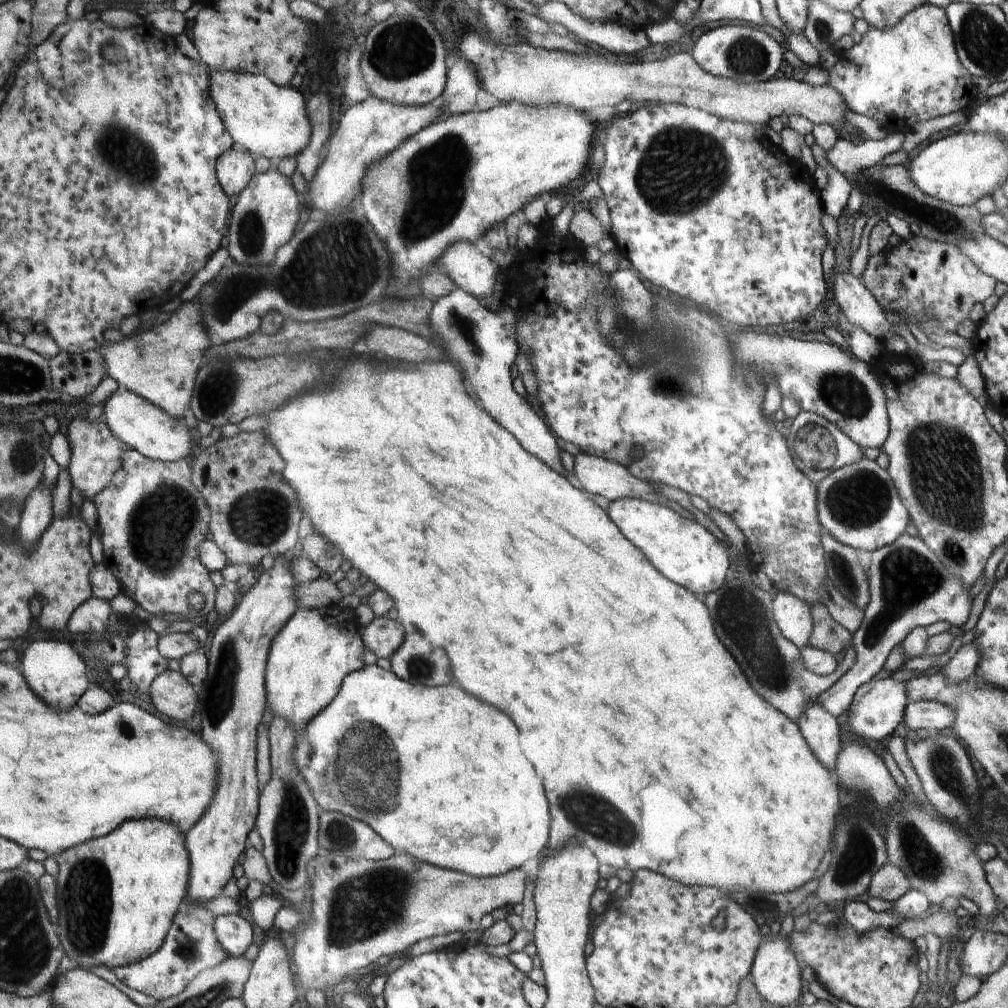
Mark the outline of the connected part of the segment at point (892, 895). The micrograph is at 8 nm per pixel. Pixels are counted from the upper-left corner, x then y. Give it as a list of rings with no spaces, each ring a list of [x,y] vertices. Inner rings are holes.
[[[886,862],[878,872],[875,872],[868,886],[869,896],[892,902],[902,898],[910,889],[908,876],[900,868],[896,868],[892,862]]]

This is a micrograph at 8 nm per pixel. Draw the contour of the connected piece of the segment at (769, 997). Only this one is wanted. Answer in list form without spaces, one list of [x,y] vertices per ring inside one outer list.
[[[778,933],[772,940],[760,946],[750,976],[758,994],[766,1003],[779,1007],[794,1004],[802,994],[802,967],[796,958],[795,948],[791,945],[791,938]]]

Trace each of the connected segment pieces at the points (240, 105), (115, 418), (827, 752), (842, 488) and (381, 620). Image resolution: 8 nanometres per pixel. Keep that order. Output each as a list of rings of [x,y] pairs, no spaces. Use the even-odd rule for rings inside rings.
[[[212,71],[212,94],[220,114],[223,115],[223,121],[240,149],[257,157],[265,156],[275,162],[290,156],[297,157],[311,144],[313,128],[307,104],[302,94],[291,86],[276,86],[276,83],[264,75]]]
[[[122,389],[105,402],[104,416],[120,440],[142,454],[164,462],[186,460],[194,450],[195,434],[168,410],[130,389]]]
[[[820,701],[812,702],[806,710],[802,718],[798,718],[798,725],[807,740],[808,746],[815,752],[816,758],[828,766],[828,770],[836,768],[838,762],[838,754],[840,754],[840,726],[836,721],[836,717],[830,712],[826,712],[826,708],[822,708]]]
[[[862,456],[854,464],[828,472],[816,486],[820,526],[838,542],[854,550],[873,552],[882,546],[894,544],[898,537],[906,533],[911,513],[900,498],[891,475],[876,461]]]
[[[387,615],[375,616],[364,628],[364,646],[377,658],[391,658],[406,640],[406,627]]]

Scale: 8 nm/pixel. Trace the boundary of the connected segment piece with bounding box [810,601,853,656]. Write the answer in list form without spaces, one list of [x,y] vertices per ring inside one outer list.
[[[820,601],[810,607],[811,614],[815,617],[815,633],[811,636],[810,645],[838,656],[850,644],[853,634],[840,626]]]

